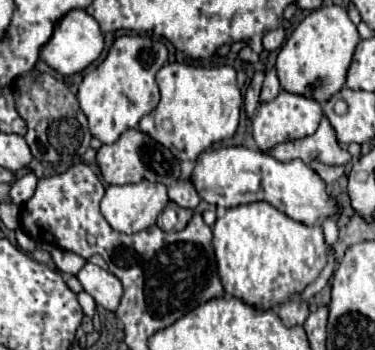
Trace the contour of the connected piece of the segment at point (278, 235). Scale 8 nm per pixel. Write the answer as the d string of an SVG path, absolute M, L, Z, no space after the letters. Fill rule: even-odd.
M251 202L229 208L213 226L217 274L225 294L257 310L271 310L301 294L327 266L327 242L321 224L301 224L269 202Z

